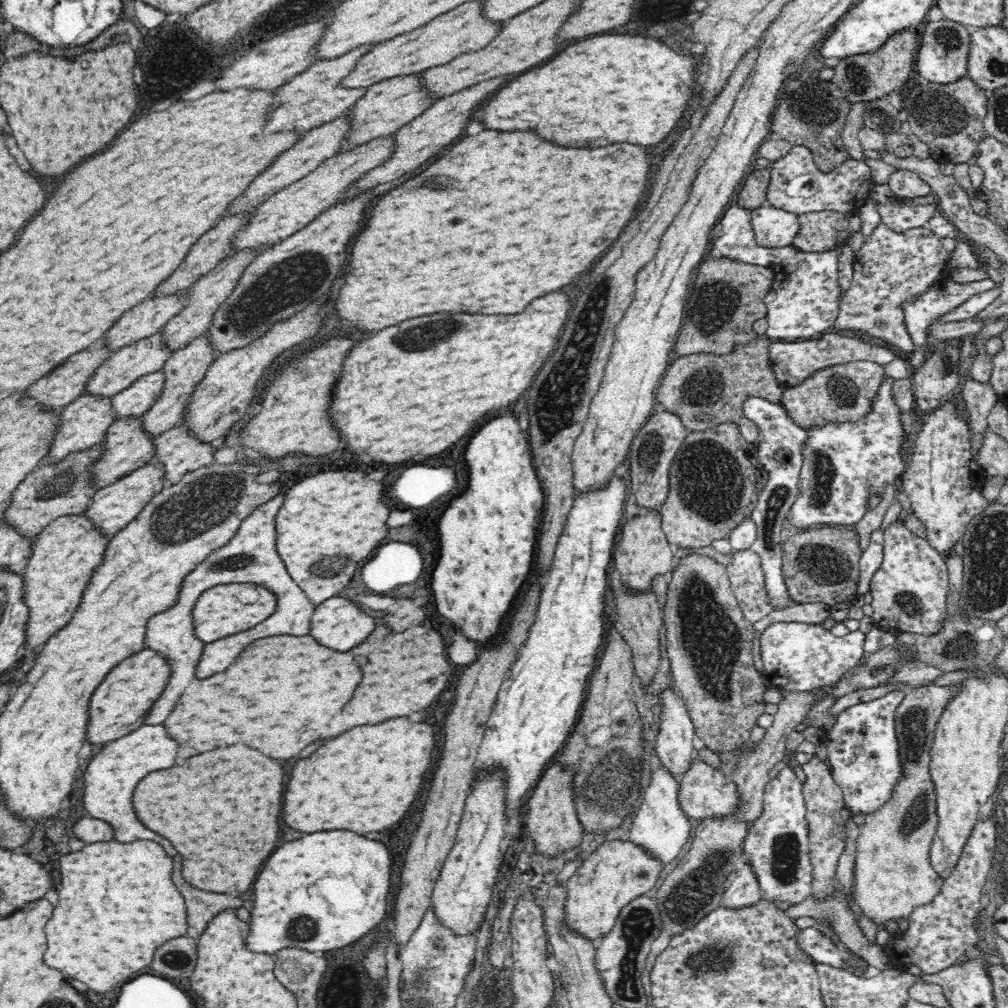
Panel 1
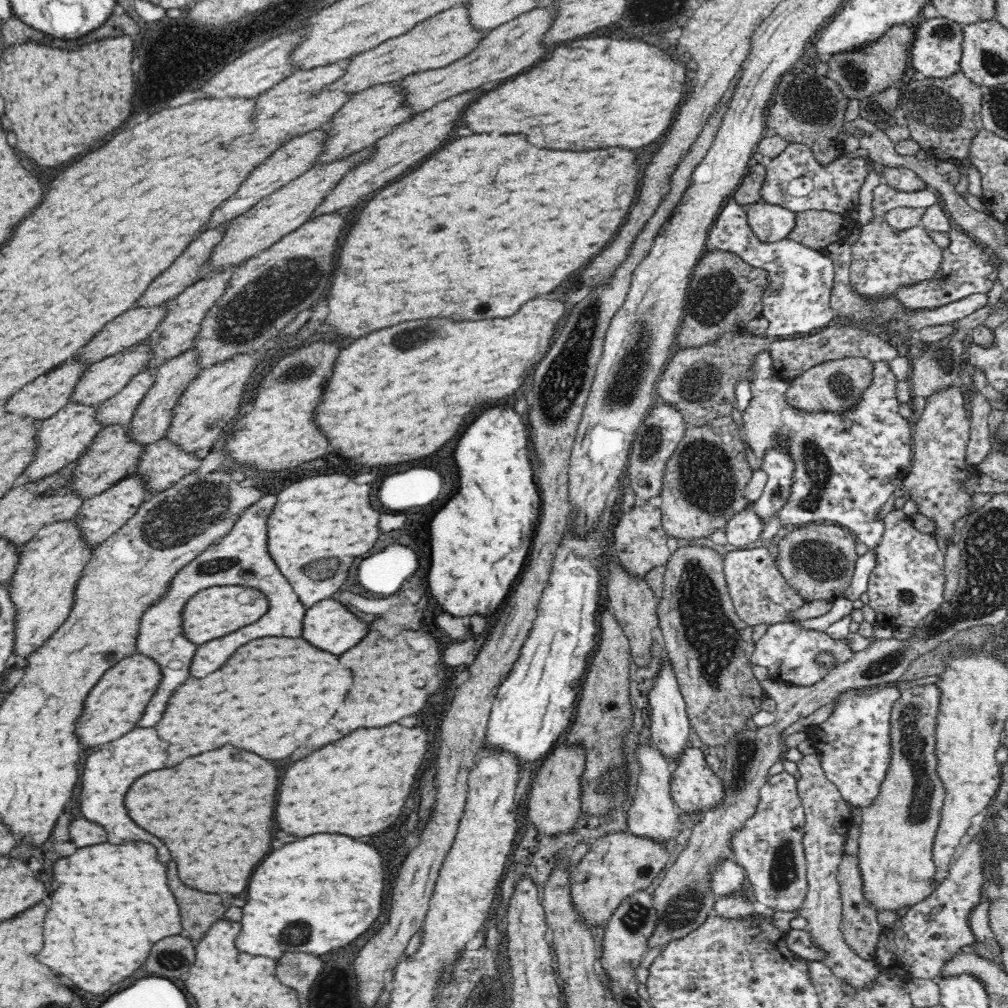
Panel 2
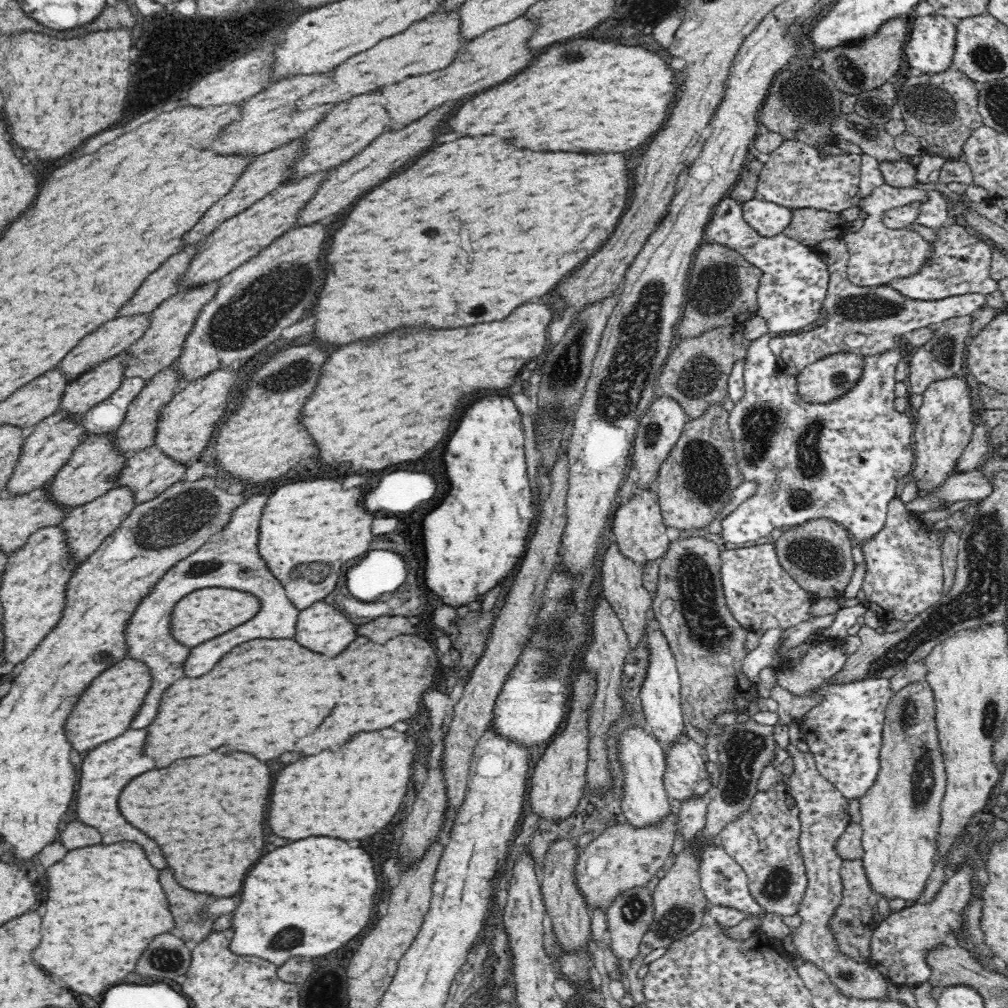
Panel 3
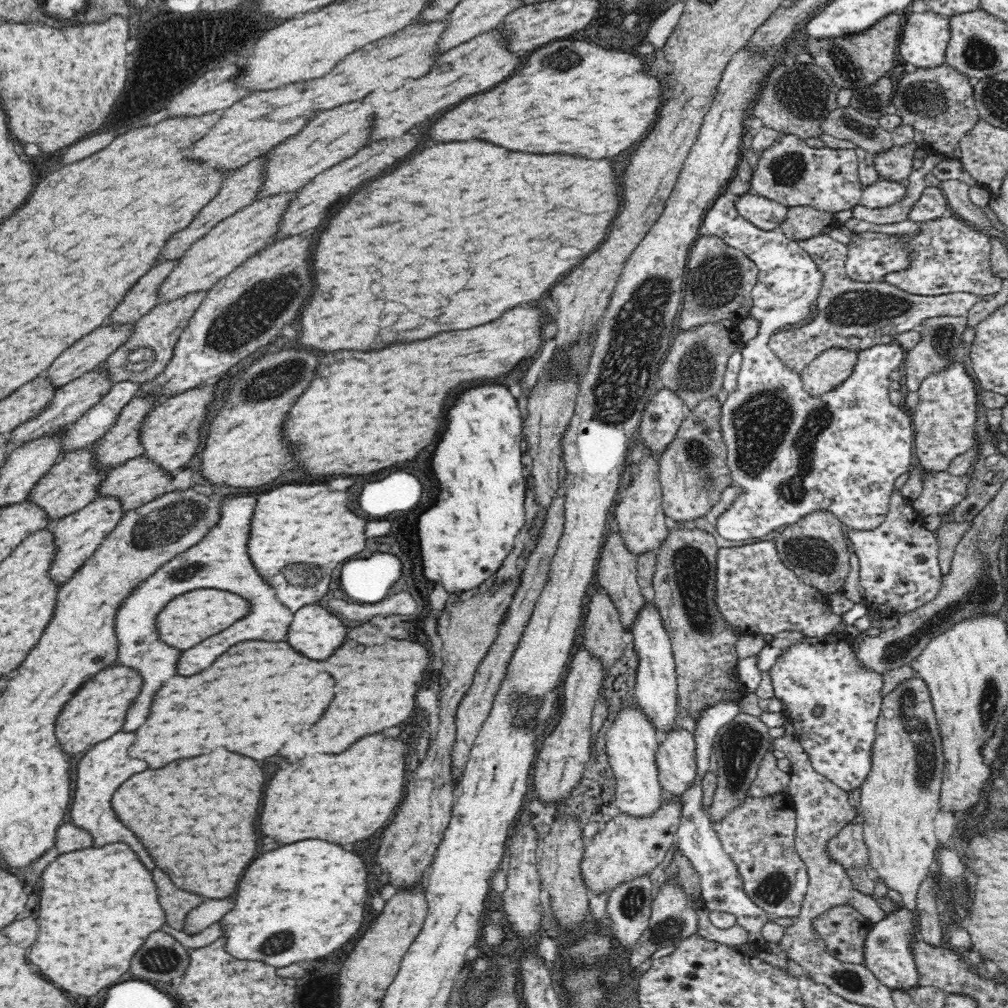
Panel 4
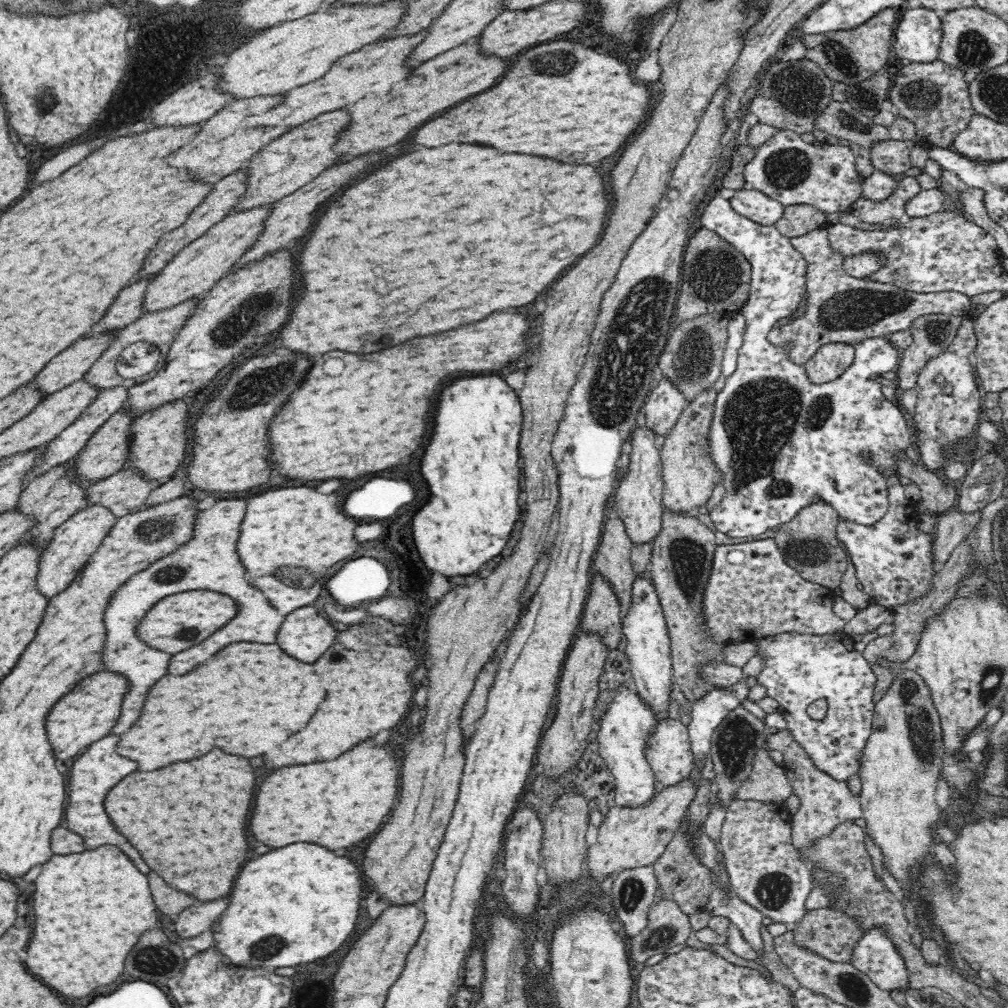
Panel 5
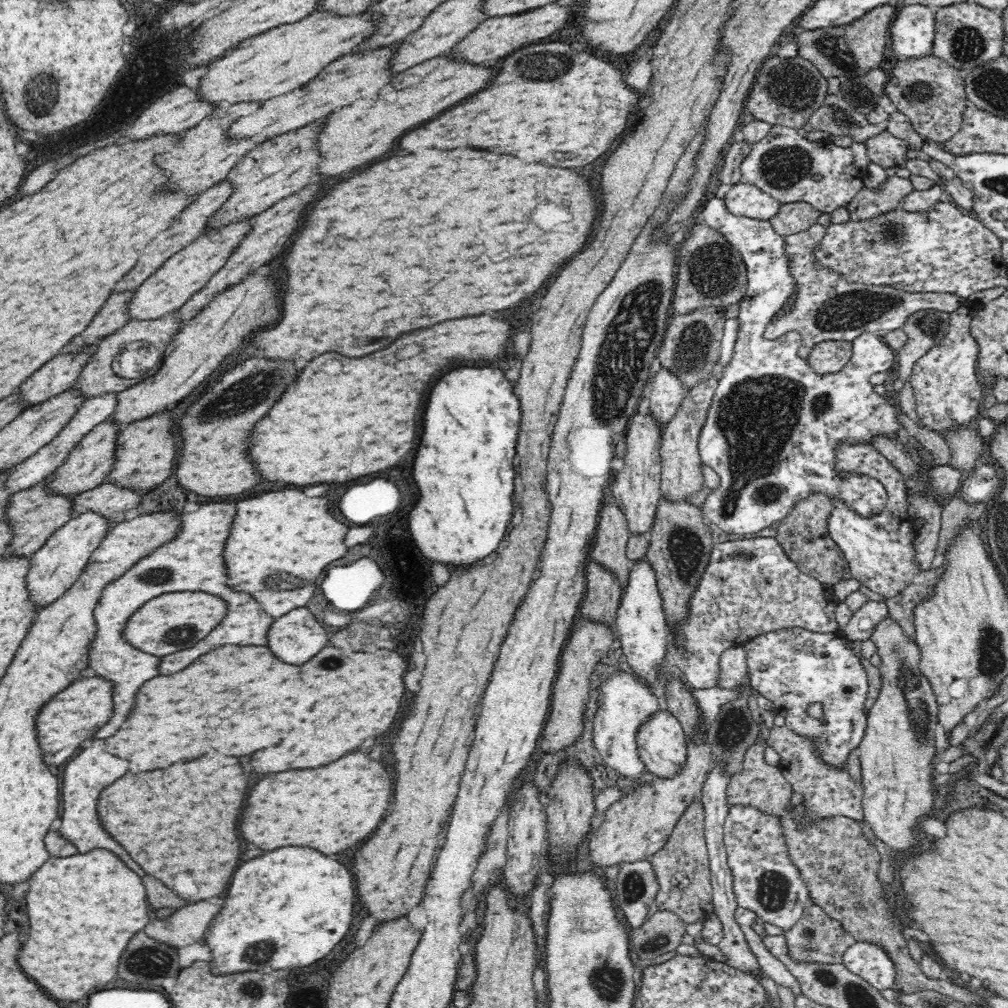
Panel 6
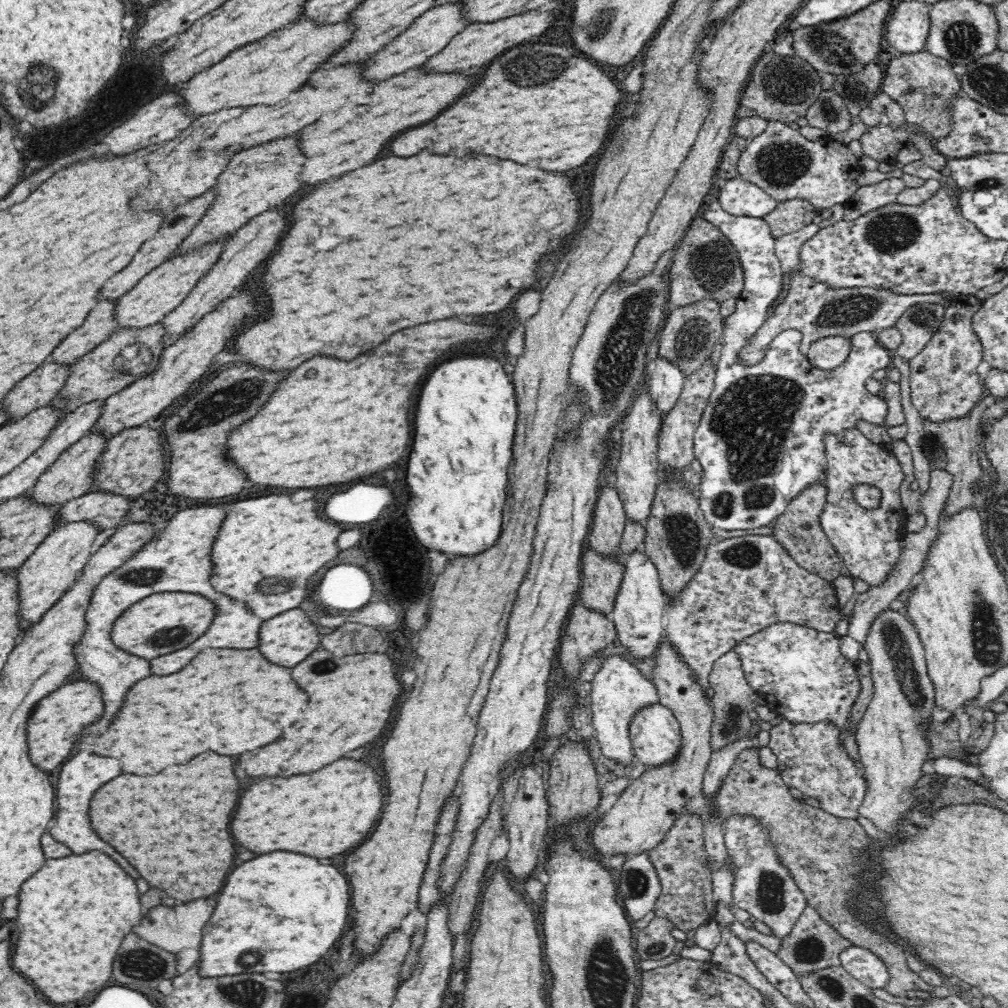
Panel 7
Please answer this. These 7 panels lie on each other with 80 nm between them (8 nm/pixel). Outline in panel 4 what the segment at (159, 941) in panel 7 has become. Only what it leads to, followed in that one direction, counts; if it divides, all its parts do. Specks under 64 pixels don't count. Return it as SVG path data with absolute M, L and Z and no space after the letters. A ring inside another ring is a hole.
M232 898L208 900L204 904L199 904L184 916L182 931L189 935L198 934L211 924L218 922L228 910L232 910L232 906L234 906Z

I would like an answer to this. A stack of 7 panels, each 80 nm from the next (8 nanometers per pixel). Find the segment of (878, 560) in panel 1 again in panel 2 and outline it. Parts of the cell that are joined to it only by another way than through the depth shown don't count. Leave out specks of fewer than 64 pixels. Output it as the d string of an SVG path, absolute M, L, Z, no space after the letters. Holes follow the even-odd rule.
M760 350L754 356L754 362L748 370L750 385L750 402L741 412L741 420L736 423L739 446L744 447L748 468L752 472L761 470L765 454L772 449L780 449L794 461L792 487L786 504L774 514L780 526L797 528L809 523L831 523L852 532L857 542L868 546L869 551L863 557L857 557L849 585L845 587L843 597L854 601L862 592L866 592L868 578L874 570L874 548L878 546L885 529L884 518L880 516L881 508L886 504L894 490L903 488L903 480L911 469L912 434L908 419L898 413L896 385L898 380L892 373L890 360L872 362L872 382L862 390L854 406L844 408L842 412L814 410L804 412L787 401L787 390L791 379L780 377L775 373L772 355L768 350Z

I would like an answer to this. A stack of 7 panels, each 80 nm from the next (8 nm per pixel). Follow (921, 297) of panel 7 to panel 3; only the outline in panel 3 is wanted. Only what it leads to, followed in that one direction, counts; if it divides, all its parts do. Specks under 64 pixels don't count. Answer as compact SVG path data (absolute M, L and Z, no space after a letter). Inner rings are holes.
M842 238L818 242L814 247L810 247L810 250L827 264L831 272L822 304L822 321L810 329L771 338L769 348L775 354L777 367L784 374L797 375L812 362L834 352L850 352L864 357L884 350L894 350L895 336L907 335L919 328L940 323L946 318L972 314L986 302L985 294L958 294L940 300L914 300L900 294L890 283L882 286L858 286L847 278L847 245Z

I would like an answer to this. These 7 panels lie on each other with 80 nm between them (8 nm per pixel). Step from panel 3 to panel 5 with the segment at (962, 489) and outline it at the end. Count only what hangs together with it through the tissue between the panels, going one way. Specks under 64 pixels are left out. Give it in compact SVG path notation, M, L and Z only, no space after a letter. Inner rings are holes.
M896 450L892 456L896 463L895 471L913 481L920 490L921 498L916 502L920 514L937 515L957 504L958 485L949 486L945 480L937 476L937 472L926 469L923 464L911 460L904 450Z

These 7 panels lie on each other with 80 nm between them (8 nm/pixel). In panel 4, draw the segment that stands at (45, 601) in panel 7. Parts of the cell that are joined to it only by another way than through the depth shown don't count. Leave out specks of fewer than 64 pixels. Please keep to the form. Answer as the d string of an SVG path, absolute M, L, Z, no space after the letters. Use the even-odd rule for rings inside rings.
M96 497L88 506L82 510L62 517L59 521L52 523L49 527L56 552L52 558L52 564L48 568L48 577L60 588L65 582L68 582L72 575L84 564L88 558L99 549L102 541L114 530L114 527L120 522L124 511L120 507L120 501L114 497Z

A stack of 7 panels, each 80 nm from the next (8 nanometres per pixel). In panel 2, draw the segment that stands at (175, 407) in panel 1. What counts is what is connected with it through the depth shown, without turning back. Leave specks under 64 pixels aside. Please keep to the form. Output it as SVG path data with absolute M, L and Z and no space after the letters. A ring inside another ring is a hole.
M184 351L182 354L165 362L162 366L159 366L158 370L153 373L154 382L144 392L142 400L136 404L136 410L134 410L132 420L128 424L126 433L128 433L130 441L146 446L159 441L166 434L166 430L170 426L172 408L176 406L180 394L188 388L188 384L199 375L198 367L196 367L196 357L194 356L196 356L196 351Z

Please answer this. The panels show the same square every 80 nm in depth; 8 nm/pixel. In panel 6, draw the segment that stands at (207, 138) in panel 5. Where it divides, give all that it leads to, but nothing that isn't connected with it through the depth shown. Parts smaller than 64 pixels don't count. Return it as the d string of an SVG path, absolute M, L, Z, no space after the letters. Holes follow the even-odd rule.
M243 102L228 106L228 108L216 108L198 126L188 130L172 152L156 156L154 164L160 166L162 170L170 172L172 186L166 186L166 190L172 190L172 192L182 190L182 192L190 192L190 194L200 194L200 192L204 192L204 188L210 188L210 186L218 184L220 180L224 180L226 174L234 168L234 164L240 160L240 156L244 156L256 144L266 140L266 138L248 138L248 140L240 140L240 142L230 142L224 134L236 118L240 118L244 114L252 114L258 108L260 108L259 102Z

